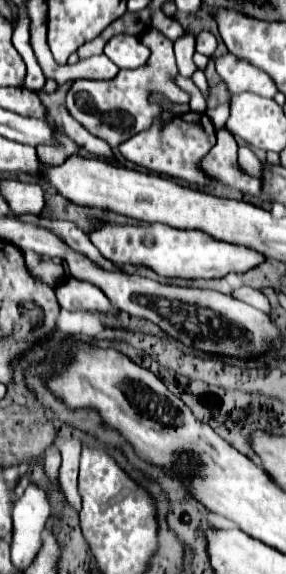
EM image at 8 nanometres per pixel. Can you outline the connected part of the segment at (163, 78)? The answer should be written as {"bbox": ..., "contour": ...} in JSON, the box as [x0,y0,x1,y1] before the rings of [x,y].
{"bbox":[67,25,191,147],"contour":[[[153,25],[141,35],[141,41],[151,49],[149,61],[133,71],[121,71],[115,79],[109,81],[89,81],[79,79],[73,81],[71,89],[67,91],[67,109],[69,113],[95,137],[109,143],[109,147],[119,147],[127,137],[133,137],[135,133],[141,133],[149,129],[153,119],[161,115],[163,111],[159,105],[149,103],[151,93],[163,93],[173,103],[189,103],[191,95],[175,85],[173,77],[175,71],[175,55],[173,55],[173,41],[163,37]]]}

